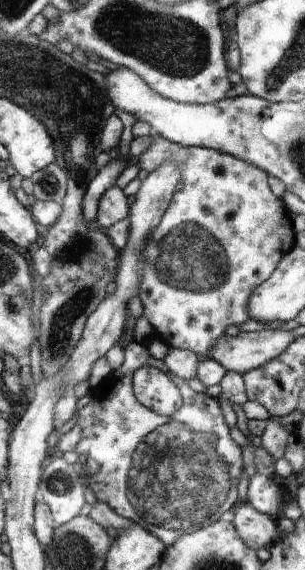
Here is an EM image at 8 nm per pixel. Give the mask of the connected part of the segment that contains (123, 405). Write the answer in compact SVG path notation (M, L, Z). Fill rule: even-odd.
M128 339L124 343L123 350L125 353L125 360L122 365L118 369L112 370L107 379L103 379L99 385L90 389L90 392L93 394L93 399L91 399L87 405L83 406L82 409L79 409L79 413L77 413L77 423L82 427L82 430L80 431L80 440L74 451L79 453L80 462L78 464L81 465L82 469L85 469L88 486L93 490L95 497L99 501L107 503L107 505L109 505L109 507L111 507L117 515L127 518L136 524L140 524L146 530L149 530L151 533L160 538L166 546L170 546L172 543L177 541L177 538L182 533L191 533L195 530L200 530L201 528L207 527L215 520L218 520L221 515L225 513L225 511L232 509L237 503L239 503L237 499L237 484L244 473L242 448L237 445L237 439L233 439L233 423L229 423L229 419L225 419L225 416L223 416L219 402L214 397L214 392L195 392L187 383L185 383L184 379L177 377L177 375L171 373L171 371L167 369L164 360L156 360L153 358L153 356L149 354L148 348L139 342ZM143 366L160 368L161 371L165 372L170 377L170 381L174 381L175 385L177 385L180 389L183 403L173 415L167 417L156 414L150 409L147 409L144 405L141 405L139 400L135 397L132 388L132 379L134 373Z

